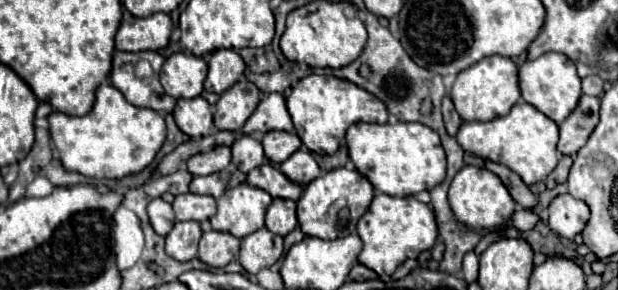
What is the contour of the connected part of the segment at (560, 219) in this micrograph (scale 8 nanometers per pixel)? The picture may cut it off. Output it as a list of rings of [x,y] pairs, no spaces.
[[[571,195],[555,197],[547,209],[547,223],[551,231],[557,233],[559,237],[573,239],[577,233],[583,231],[587,221],[589,221],[587,205]]]

